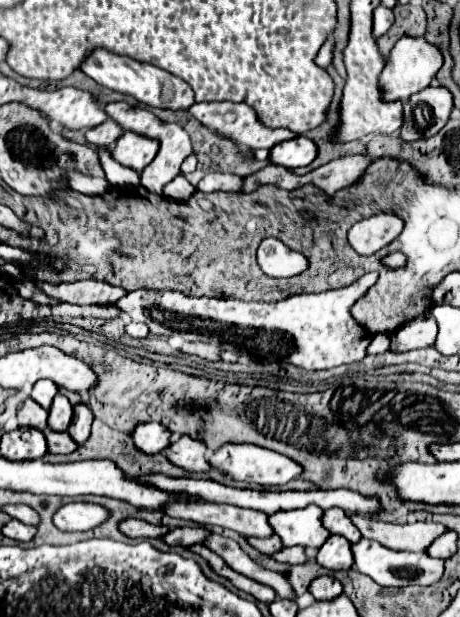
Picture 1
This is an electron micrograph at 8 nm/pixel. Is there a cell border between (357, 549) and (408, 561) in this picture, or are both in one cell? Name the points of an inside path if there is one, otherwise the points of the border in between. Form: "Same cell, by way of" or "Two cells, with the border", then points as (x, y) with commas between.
Same cell, by way of (384, 560)

